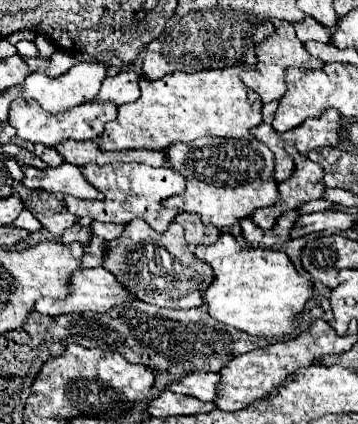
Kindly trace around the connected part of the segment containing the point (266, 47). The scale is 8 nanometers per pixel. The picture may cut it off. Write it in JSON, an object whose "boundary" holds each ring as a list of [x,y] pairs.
{"boundary":[[[273,20],[277,32],[273,36],[269,36],[265,42],[257,44],[257,58],[259,58],[259,64],[257,64],[257,70],[255,72],[243,72],[241,78],[243,78],[243,84],[251,90],[255,90],[263,102],[273,102],[273,100],[279,100],[283,94],[285,94],[285,82],[283,82],[283,76],[287,72],[287,68],[321,68],[323,62],[315,56],[311,56],[303,42],[297,38],[295,34],[295,28],[291,22],[285,22],[285,20]]]}

